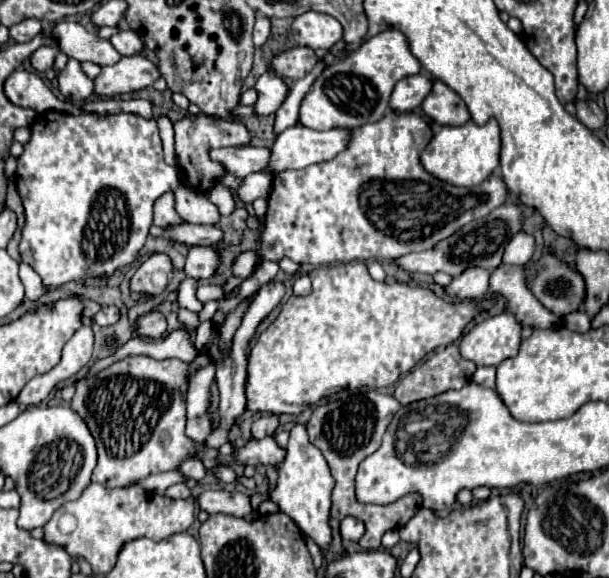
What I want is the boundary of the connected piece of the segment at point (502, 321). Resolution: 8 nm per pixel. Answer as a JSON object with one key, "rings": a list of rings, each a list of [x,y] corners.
{"rings":[[[499,314],[477,322],[459,344],[461,356],[477,366],[497,366],[519,352],[521,326],[513,316]]]}

